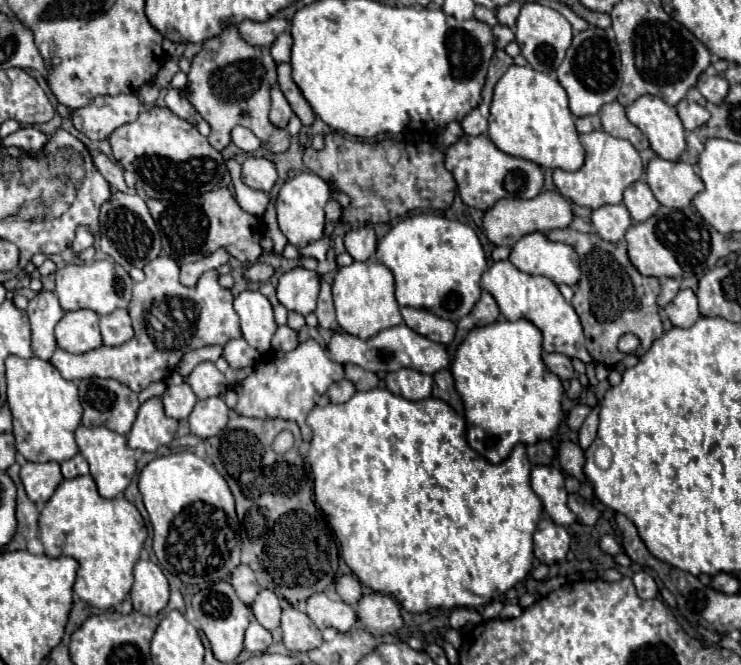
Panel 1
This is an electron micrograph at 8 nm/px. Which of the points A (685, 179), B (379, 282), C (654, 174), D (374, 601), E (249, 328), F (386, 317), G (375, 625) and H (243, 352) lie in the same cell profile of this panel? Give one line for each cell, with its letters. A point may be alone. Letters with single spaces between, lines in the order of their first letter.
A C
B F
D G
E
H

